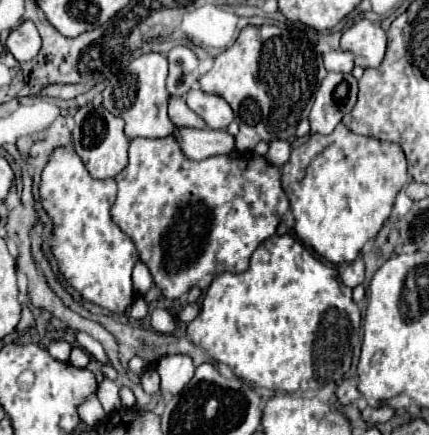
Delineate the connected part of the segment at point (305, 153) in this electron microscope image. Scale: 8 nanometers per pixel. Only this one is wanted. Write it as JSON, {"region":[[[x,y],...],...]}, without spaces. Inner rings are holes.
{"region":[[[339,123],[331,135],[323,137],[319,133],[311,133],[307,143],[291,151],[291,159],[281,167],[281,183],[291,203],[297,237],[307,247],[315,249],[315,253],[319,253],[323,259],[337,265],[355,261],[363,245],[379,233],[391,213],[395,195],[403,185],[409,183],[409,175],[405,153],[399,149],[399,145],[357,135]]]}

